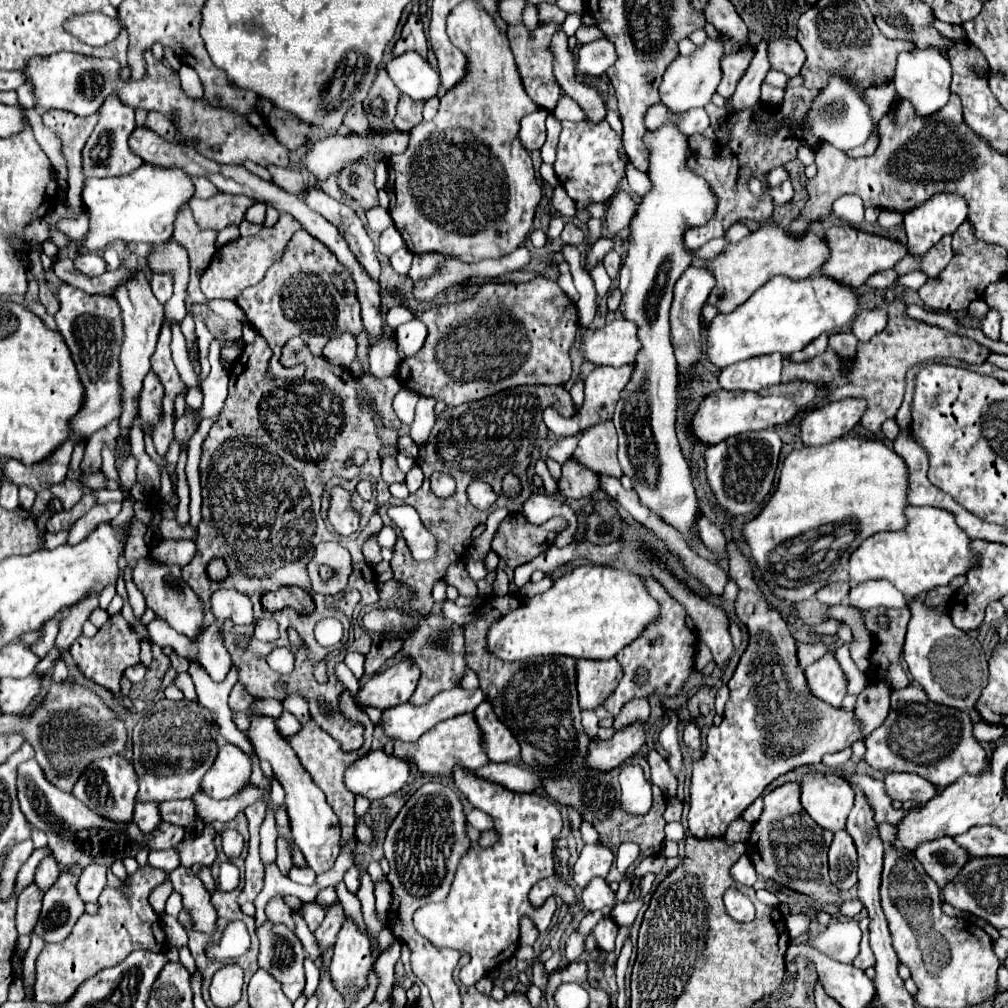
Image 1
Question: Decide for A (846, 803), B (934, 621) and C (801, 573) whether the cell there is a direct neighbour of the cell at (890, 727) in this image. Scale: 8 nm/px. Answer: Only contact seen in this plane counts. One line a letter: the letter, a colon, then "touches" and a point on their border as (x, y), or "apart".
A: apart
B: touches (936, 701)
C: apart

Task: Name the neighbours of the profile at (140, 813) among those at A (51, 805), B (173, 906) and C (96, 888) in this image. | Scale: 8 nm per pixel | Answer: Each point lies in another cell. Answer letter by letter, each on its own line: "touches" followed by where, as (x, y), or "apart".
A: touches (153, 828)
B: apart
C: apart

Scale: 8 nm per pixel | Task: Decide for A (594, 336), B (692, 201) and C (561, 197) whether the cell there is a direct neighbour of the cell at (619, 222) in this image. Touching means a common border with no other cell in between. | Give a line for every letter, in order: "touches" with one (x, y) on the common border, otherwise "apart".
A: apart
B: touches (632, 216)
C: apart

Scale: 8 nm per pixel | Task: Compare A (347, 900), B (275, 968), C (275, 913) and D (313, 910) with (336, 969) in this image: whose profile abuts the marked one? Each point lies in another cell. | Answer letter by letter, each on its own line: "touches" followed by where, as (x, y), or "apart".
A: touches (357, 926)
B: apart
C: apart
D: apart

